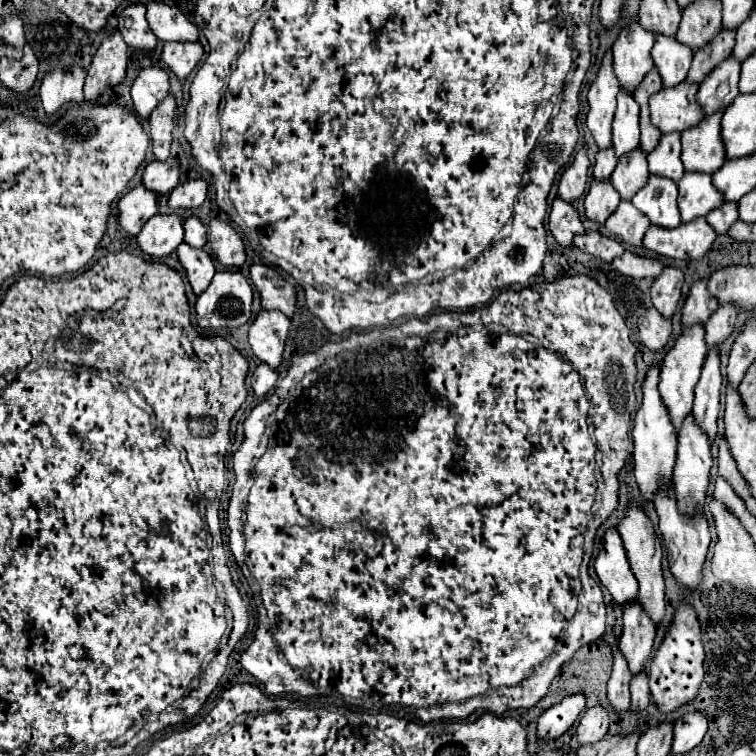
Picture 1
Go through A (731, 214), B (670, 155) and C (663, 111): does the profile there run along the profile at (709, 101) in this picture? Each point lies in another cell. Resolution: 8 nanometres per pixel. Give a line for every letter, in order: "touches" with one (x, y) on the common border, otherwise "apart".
A: apart
B: apart
C: touches (698, 102)

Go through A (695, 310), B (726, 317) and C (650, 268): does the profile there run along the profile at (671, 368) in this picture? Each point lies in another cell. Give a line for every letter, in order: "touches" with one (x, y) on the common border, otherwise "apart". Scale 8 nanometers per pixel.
A: touches (693, 325)
B: touches (704, 338)
C: apart

